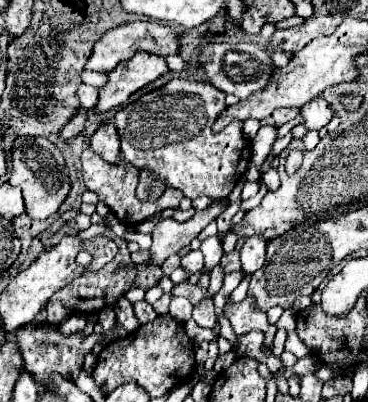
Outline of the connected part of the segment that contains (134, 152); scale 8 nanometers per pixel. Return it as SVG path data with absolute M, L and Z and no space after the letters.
M173 78L165 86L143 94L137 102L129 104L127 110L121 108L115 114L115 126L121 138L121 154L129 164L137 168L149 166L149 170L153 170L159 180L163 180L167 186L179 188L191 200L199 196L211 196L213 200L227 198L235 182L243 176L243 172L249 166L251 146L249 146L249 140L241 132L243 122L239 120L233 120L219 134L211 132L211 124L225 110L225 106L227 106L225 94L217 90L213 84L199 82L199 80Z

